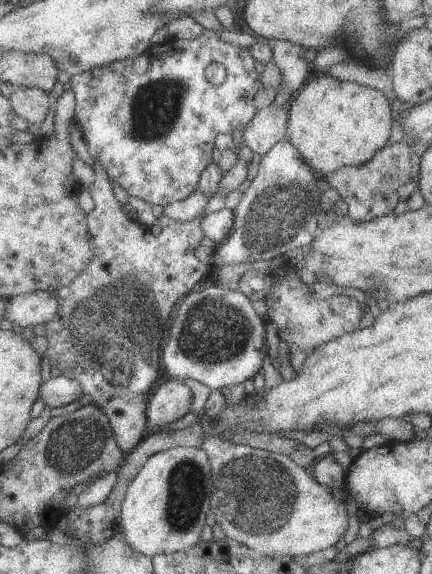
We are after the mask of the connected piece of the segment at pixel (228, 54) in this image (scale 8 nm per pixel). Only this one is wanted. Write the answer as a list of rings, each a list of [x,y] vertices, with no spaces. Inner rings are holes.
[[[204,30],[193,40],[173,39],[173,45],[169,41],[163,43],[163,45],[153,45],[153,47],[149,47],[141,55],[137,55],[133,60],[131,58],[119,60],[109,65],[96,67],[91,71],[75,74],[70,77],[67,87],[72,90],[76,97],[73,121],[81,127],[82,139],[90,155],[95,161],[98,160],[105,166],[108,176],[111,177],[111,181],[114,180],[112,182],[113,186],[118,184],[123,189],[126,189],[129,196],[145,200],[153,205],[161,205],[161,207],[165,207],[171,202],[181,201],[198,189],[200,175],[212,163],[213,156],[211,155],[213,155],[213,149],[215,149],[215,137],[219,133],[232,133],[233,131],[237,131],[237,129],[244,131],[248,123],[255,117],[258,109],[255,107],[253,98],[257,90],[262,86],[260,74],[255,68],[255,63],[258,61],[253,57],[249,48],[222,41],[219,38],[220,33],[213,30]],[[212,61],[223,65],[225,71],[227,71],[225,81],[220,85],[213,84],[205,78],[205,69],[211,65]]]

